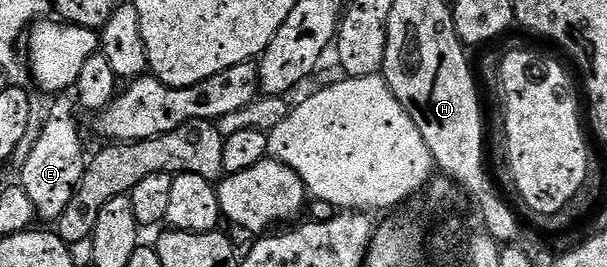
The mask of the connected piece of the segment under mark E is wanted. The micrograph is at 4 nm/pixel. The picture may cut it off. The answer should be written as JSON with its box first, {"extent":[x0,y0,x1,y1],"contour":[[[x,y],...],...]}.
{"extent":[17,99,85,222],"contour":[[[59,99],[55,106],[51,109],[51,118],[43,125],[43,130],[39,133],[39,138],[35,141],[35,146],[31,150],[26,150],[27,158],[23,161],[23,174],[17,177],[18,184],[23,186],[25,195],[29,195],[29,199],[33,202],[36,218],[40,222],[51,221],[58,222],[61,215],[65,215],[65,207],[69,207],[69,199],[73,199],[75,194],[75,186],[81,183],[83,171],[85,168],[85,156],[83,157],[83,141],[79,138],[79,129],[75,126],[75,121],[71,118],[70,100]]]}

